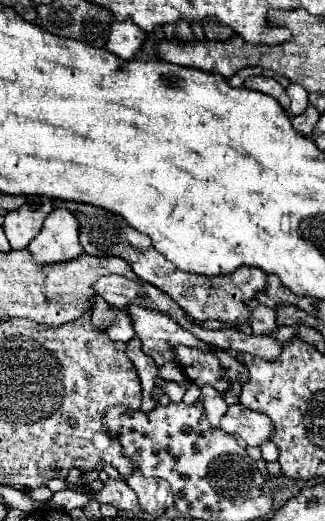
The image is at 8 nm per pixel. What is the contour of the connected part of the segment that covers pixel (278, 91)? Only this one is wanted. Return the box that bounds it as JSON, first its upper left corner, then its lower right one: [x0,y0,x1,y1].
[244,76,290,112]

